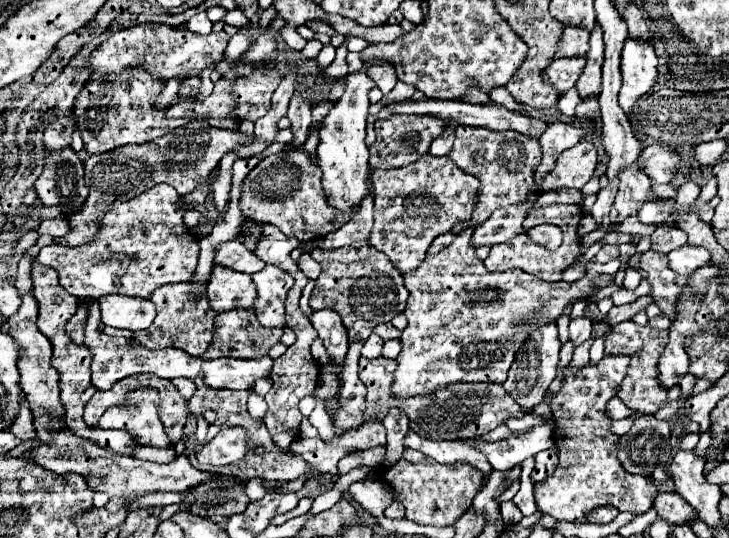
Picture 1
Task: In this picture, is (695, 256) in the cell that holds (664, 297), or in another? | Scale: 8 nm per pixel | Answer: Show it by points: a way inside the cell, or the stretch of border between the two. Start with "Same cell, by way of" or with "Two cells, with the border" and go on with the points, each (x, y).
Two cells, with the border (666, 254), (669, 261), (669, 267), (673, 269), (673, 271), (676, 271), (679, 275), (690, 275)

